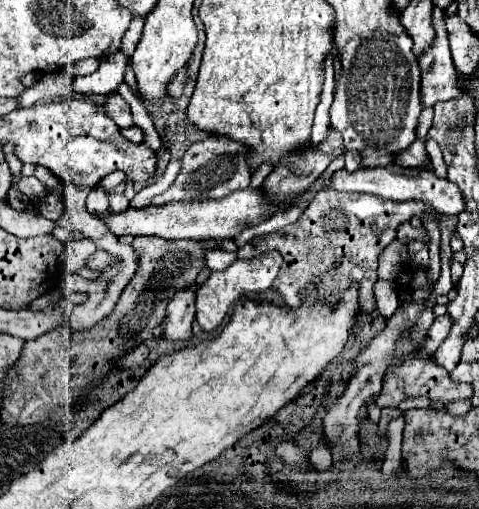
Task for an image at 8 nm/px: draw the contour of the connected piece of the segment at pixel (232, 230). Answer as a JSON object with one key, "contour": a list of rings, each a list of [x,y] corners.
{"contour":[[[257,187],[237,189],[221,199],[207,199],[207,201],[179,201],[179,203],[165,203],[165,205],[149,205],[143,209],[129,207],[121,213],[111,213],[107,203],[107,193],[103,189],[93,189],[87,197],[87,211],[99,211],[105,215],[105,225],[109,225],[111,233],[115,235],[155,235],[163,239],[235,239],[243,229],[259,225],[261,221],[271,219],[273,215],[285,213],[287,209],[295,207],[301,201],[299,195],[293,201],[271,201],[269,195]]]}

